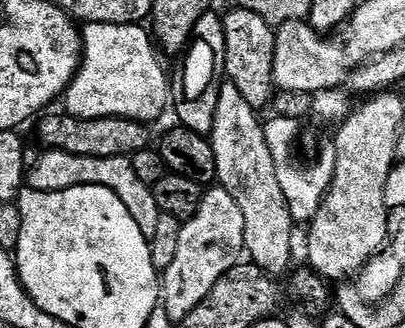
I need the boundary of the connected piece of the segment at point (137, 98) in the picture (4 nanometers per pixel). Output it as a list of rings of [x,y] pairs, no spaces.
[[[86,23],[82,29],[82,61],[62,97],[65,112],[78,119],[120,116],[153,123],[169,108],[170,79],[156,57],[155,42],[141,24]]]

